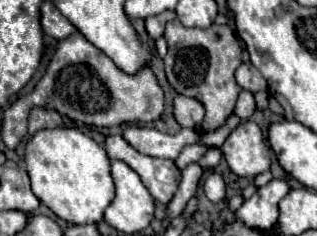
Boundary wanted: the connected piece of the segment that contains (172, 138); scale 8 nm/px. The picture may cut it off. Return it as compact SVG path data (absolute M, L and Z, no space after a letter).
M129 125L123 131L123 139L143 155L177 159L185 145L199 141L199 135L193 129L181 129L177 135L165 135L161 131L155 131L153 127Z

